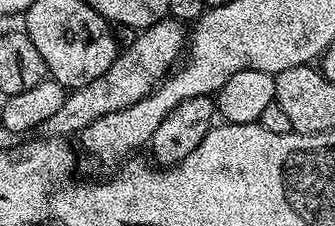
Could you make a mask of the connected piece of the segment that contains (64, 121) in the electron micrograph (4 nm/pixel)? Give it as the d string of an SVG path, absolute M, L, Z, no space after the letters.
M165 19L154 23L148 29L139 30L135 34L132 45L119 50L110 63L110 67L98 79L92 83L86 83L86 87L71 90L65 96L58 115L46 119L42 129L47 136L63 137L68 133L79 135L87 125L94 123L102 115L110 115L114 111L122 111L138 99L150 95L153 89L176 68L186 49L186 29L181 22Z

